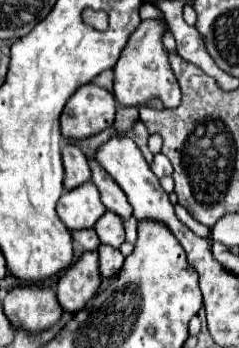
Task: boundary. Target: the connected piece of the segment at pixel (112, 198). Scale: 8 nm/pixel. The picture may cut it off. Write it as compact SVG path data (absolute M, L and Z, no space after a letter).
M89 157L89 165L91 165L91 173L93 173L93 183L97 185L97 189L101 193L101 201L107 207L107 211L113 211L123 221L133 217L133 209L127 203L127 197L123 197L123 189L119 189L119 185L115 185L115 181L111 181L111 177L107 177L107 173L103 173L103 169L99 169L99 165L93 157Z

